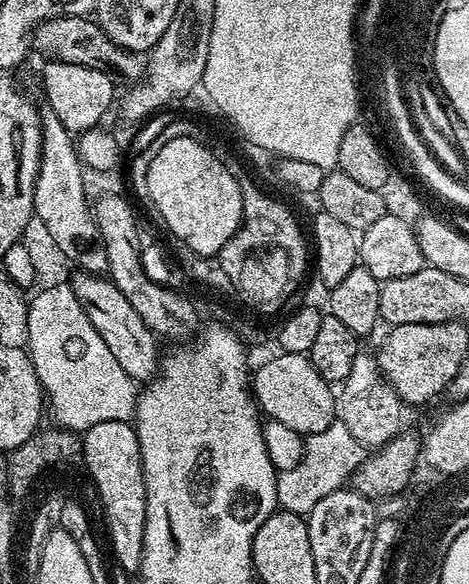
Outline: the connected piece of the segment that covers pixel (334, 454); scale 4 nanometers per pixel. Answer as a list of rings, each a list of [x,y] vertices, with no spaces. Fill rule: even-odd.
[[[334,420],[325,430],[312,432],[304,440],[304,452],[297,466],[276,474],[279,507],[305,517],[322,497],[340,490],[366,456],[366,448],[346,429],[342,420]]]

